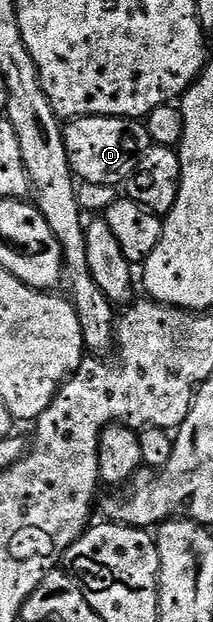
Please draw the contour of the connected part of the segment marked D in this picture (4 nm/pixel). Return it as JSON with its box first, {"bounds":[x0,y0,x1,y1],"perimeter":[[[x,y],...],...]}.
{"bounds":[63,115,153,187],"perimeter":[[[95,115],[65,122],[63,129],[66,157],[72,166],[72,174],[81,184],[89,183],[92,187],[116,187],[119,183],[120,186],[127,184],[136,168],[141,166],[143,159],[140,158],[147,153],[148,147],[153,146],[147,126],[138,119],[119,119],[109,115]]]}

